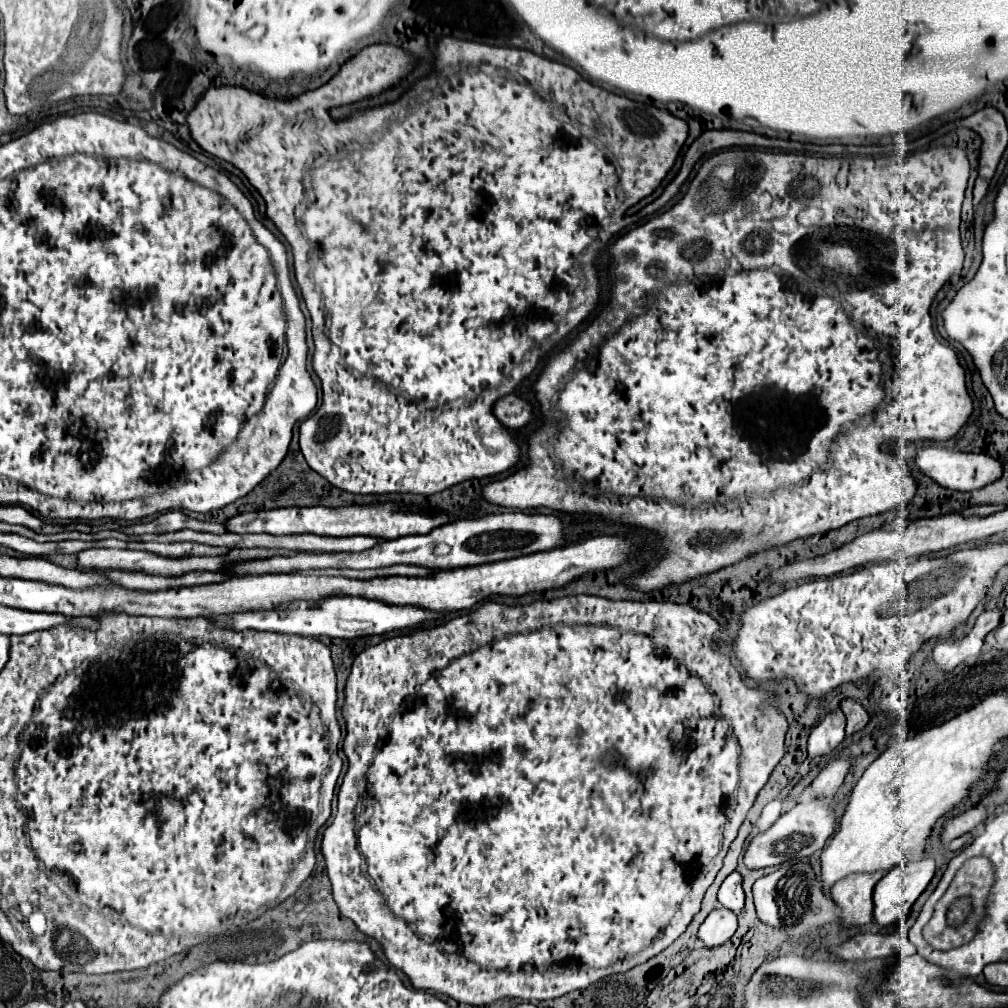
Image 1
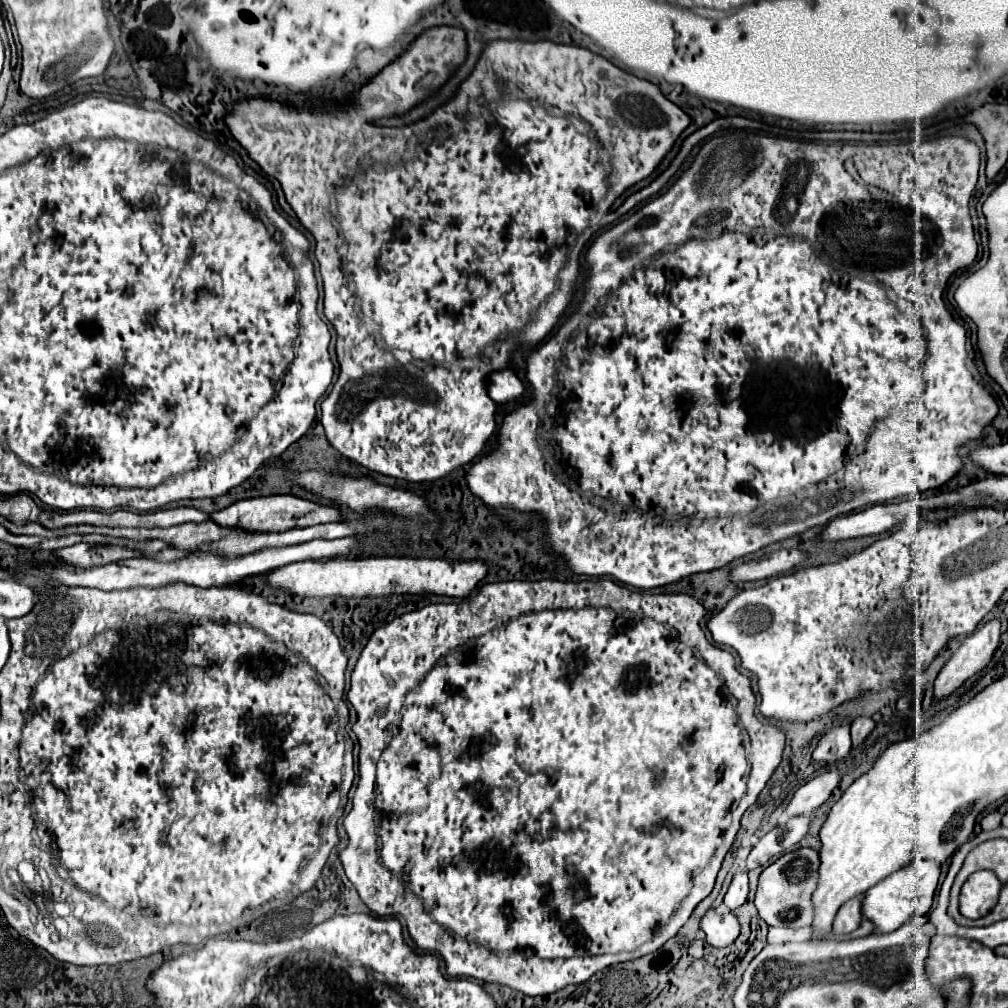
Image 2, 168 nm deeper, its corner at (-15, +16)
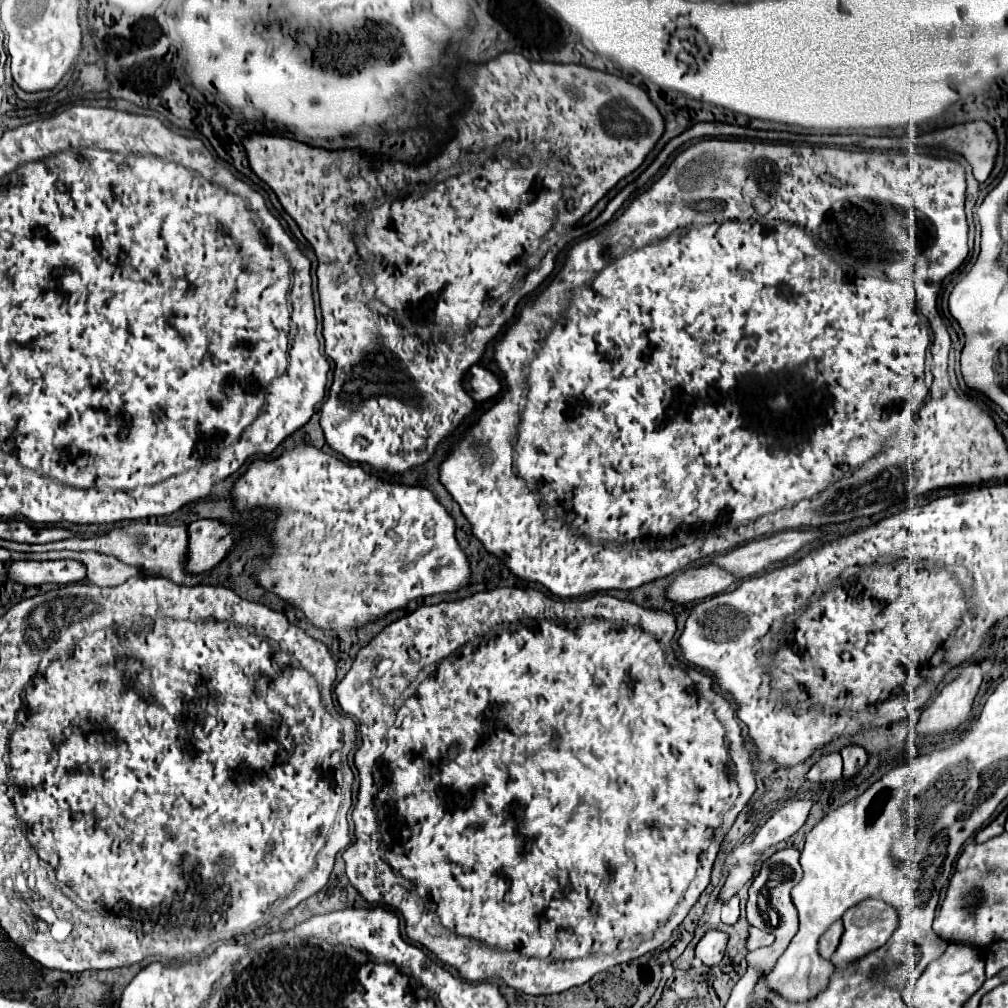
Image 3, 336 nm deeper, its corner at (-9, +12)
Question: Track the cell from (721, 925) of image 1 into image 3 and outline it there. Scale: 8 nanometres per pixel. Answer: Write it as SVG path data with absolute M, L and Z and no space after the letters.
M709 930L695 948L695 958L699 958L705 966L715 966L721 962L727 948L727 934L719 930Z

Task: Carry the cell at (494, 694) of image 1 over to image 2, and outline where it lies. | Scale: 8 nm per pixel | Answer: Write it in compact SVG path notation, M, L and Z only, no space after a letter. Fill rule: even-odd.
M609 578L577 582L577 586L573 586L575 592L565 592L567 588L571 590L571 586L565 586L565 584L567 582L559 582L559 580L539 580L539 582L509 580L509 582L483 584L473 596L469 596L457 604L429 604L421 610L407 612L407 614L395 618L391 624L377 628L373 632L373 636L369 638L367 646L361 652L361 658L355 664L355 670L351 674L351 690L347 692L347 698L357 712L357 722L353 724L353 732L357 734L357 740L361 746L361 750L359 750L359 778L361 780L359 780L359 786L353 796L353 808L343 820L345 832L347 832L347 846L345 846L345 850L339 852L347 878L353 882L363 904L371 912L375 912L379 916L403 918L415 946L427 954L441 956L449 976L467 976L467 978L477 978L483 982L503 984L503 986L523 992L525 996L545 996L545 994L553 994L553 992L565 988L567 984L581 984L581 982L589 980L595 972L599 972L611 964L627 962L627 960L645 956L649 952L655 952L669 938L673 938L681 930L681 926L687 922L693 908L705 896L711 894L717 872L721 868L721 862L735 842L735 834L739 830L743 812L751 804L755 804L759 792L765 788L765 784L773 776L775 768L779 766L781 754L785 748L785 730L779 728L777 724L773 724L769 718L755 714L755 694L751 690L751 680L747 676L743 678L743 674L737 670L737 662L735 662L733 654L707 642L707 636L703 632L703 620L707 616L707 610L691 594L641 594L641 592L631 592L625 586L611 582ZM579 610L583 610L583 622L577 618ZM585 612L587 612L587 616L585 616ZM655 618L661 618L661 622L657 622ZM581 626L583 626L583 640L581 640ZM695 644L699 644L699 648L695 648ZM445 652L447 652L447 666L445 666ZM629 670L631 670L631 680L629 680ZM723 686L725 686L725 690L723 690ZM735 708L737 708L739 716L737 716ZM733 806L735 806L735 812L733 812Z

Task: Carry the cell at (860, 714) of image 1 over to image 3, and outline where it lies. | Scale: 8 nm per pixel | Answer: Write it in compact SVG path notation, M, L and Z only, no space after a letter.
M845 746L841 750L843 758L843 778L851 780L859 774L859 770L867 764L867 752L861 746Z

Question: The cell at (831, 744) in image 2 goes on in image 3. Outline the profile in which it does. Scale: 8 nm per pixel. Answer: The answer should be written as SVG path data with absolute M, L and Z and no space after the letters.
M827 754L825 758L821 758L807 774L809 782L837 782L841 780L841 754Z

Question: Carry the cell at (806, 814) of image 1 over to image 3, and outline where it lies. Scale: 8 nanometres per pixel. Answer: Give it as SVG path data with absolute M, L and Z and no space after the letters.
M737 864L729 872L729 876L727 876L727 880L725 880L723 888L721 888L721 894L719 894L721 902L727 902L729 898L733 898L743 888L743 884L753 876L753 870L755 870L753 864Z

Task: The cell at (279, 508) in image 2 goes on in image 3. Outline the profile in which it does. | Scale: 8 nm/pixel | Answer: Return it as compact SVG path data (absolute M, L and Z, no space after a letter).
M195 520L187 530L185 570L189 574L201 574L217 566L239 538L237 526L225 526L217 520Z

